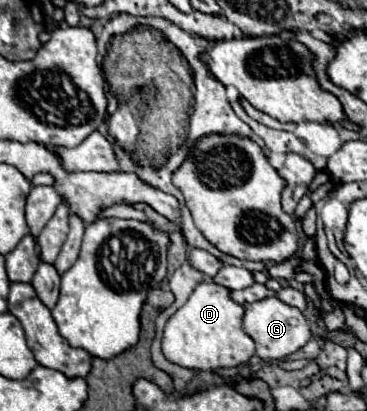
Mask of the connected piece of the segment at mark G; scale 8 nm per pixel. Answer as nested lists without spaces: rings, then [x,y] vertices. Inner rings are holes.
[[[268,297],[256,303],[246,303],[244,309],[246,313],[244,313],[242,329],[256,343],[256,355],[262,359],[284,359],[290,353],[298,351],[302,345],[306,345],[308,339],[312,337],[304,313],[296,307],[282,303],[276,297]]]

